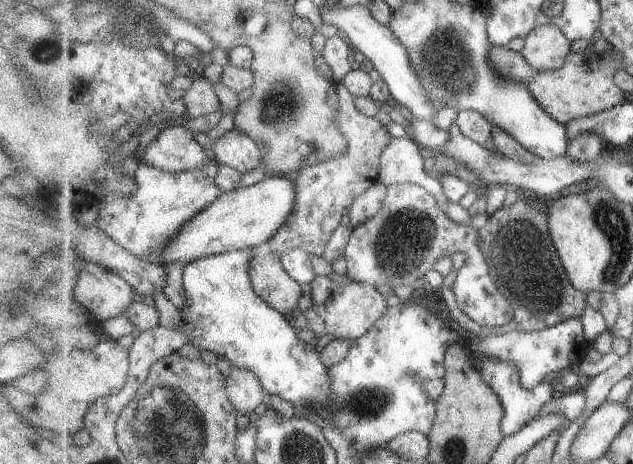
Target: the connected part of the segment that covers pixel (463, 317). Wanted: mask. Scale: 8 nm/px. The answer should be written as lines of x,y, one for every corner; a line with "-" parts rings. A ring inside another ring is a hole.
524,195
509,207
500,207
479,229
479,244
490,264
490,273
502,293
516,306
514,319
503,326
484,326
468,317
458,305
454,284
459,270
450,273
442,285
450,318
464,330
480,336
500,335
514,330
544,330
572,318
580,318
589,306
588,295
573,286
549,230
549,215
528,204

